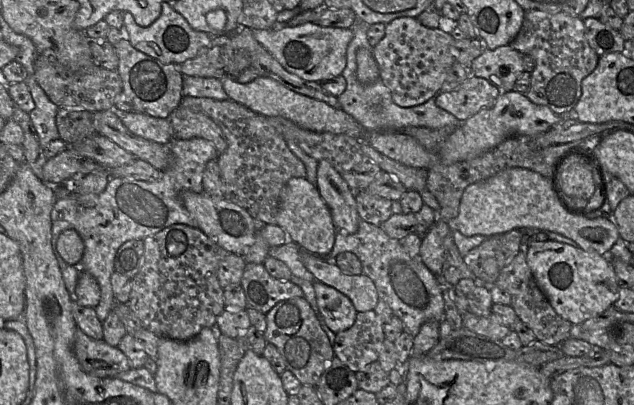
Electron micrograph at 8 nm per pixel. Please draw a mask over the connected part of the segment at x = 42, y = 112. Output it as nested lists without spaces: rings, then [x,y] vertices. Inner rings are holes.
[[[28,75],[25,82],[35,102],[35,108],[29,115],[44,149],[51,141],[59,139],[56,125],[59,107],[50,100],[33,75]]]

